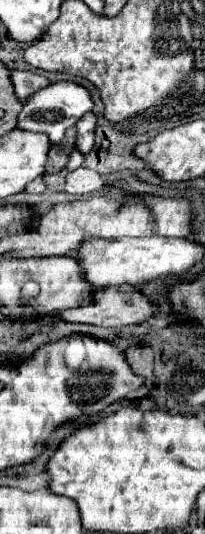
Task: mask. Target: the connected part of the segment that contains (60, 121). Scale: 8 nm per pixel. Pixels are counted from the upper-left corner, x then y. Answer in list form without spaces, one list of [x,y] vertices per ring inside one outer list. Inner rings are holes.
[[[56,81],[56,83],[48,85],[46,89],[42,89],[42,91],[34,93],[32,97],[28,97],[28,101],[24,103],[24,109],[18,115],[18,129],[46,133],[50,137],[50,141],[56,145],[56,143],[60,143],[60,139],[64,139],[66,129],[72,127],[82,115],[90,113],[92,109],[94,109],[94,101],[92,101],[90,91],[84,85],[78,85],[74,81]],[[46,111],[60,113],[60,115],[58,117],[46,115]]]

